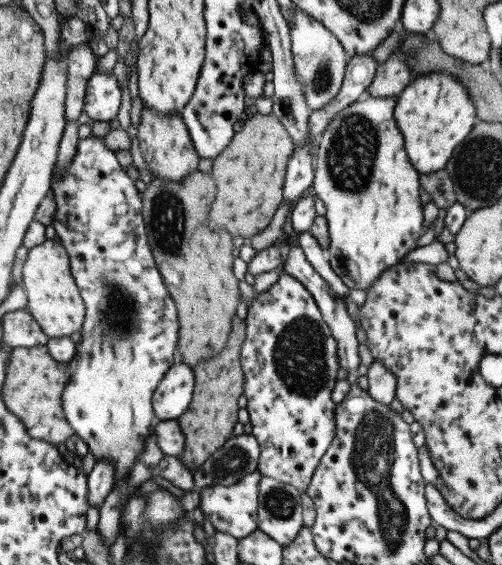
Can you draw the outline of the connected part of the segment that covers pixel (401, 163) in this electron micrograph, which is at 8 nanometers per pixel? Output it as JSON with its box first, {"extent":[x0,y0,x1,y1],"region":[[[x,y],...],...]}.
{"extent":[311,94,424,291],"region":[[[370,94],[362,95],[362,98],[355,100],[352,104],[343,108],[340,112],[330,119],[327,127],[322,133],[322,139],[317,146],[317,152],[314,158],[315,177],[311,190],[323,201],[326,207],[326,220],[329,226],[330,244],[326,250],[327,260],[332,268],[332,271],[342,280],[343,284],[348,286],[348,289],[359,289],[367,291],[374,282],[378,280],[378,276],[382,276],[382,272],[392,268],[396,264],[402,263],[406,255],[418,248],[416,241],[420,238],[420,230],[422,230],[422,222],[424,222],[423,208],[420,203],[420,183],[419,172],[410,162],[409,156],[405,149],[404,137],[402,131],[398,128],[394,111],[397,99],[395,97],[375,97]]]}

